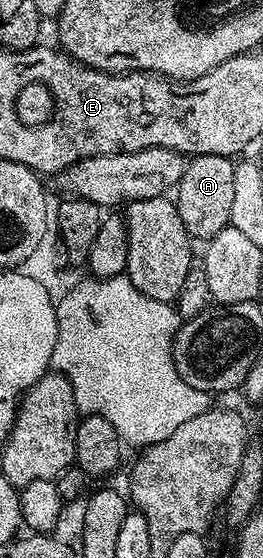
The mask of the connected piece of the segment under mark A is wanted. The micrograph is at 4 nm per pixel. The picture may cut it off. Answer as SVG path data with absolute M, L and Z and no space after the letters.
M201 154L186 161L173 199L192 238L206 242L230 225L233 203L233 180L236 161L229 156Z

